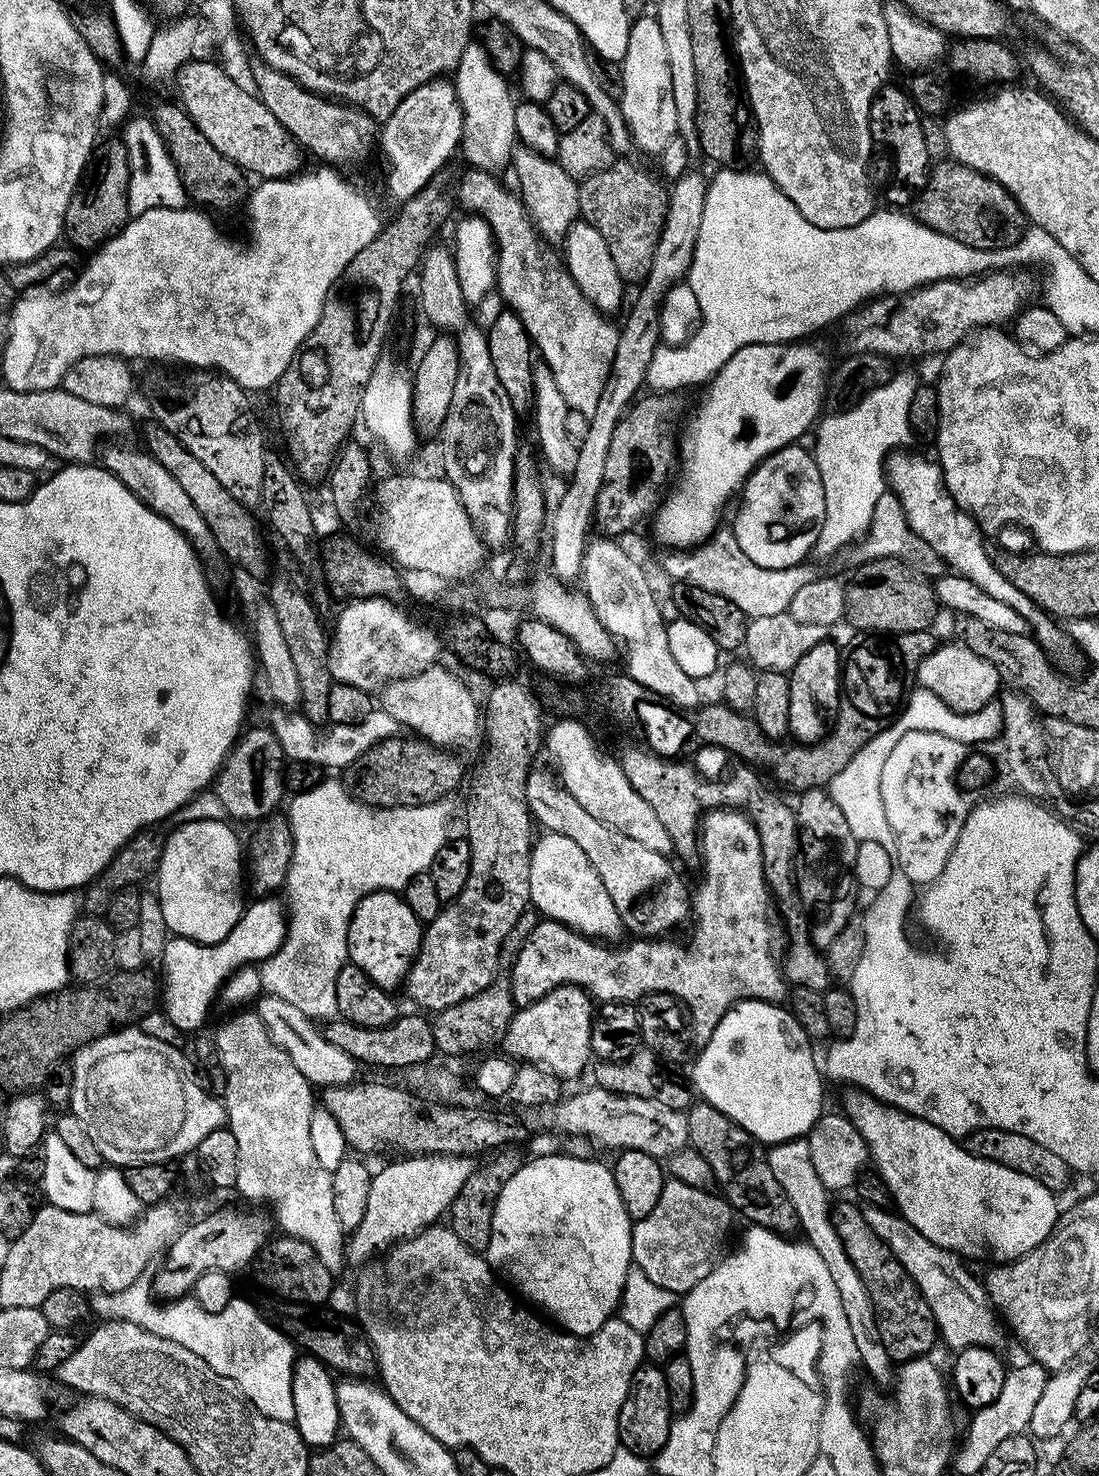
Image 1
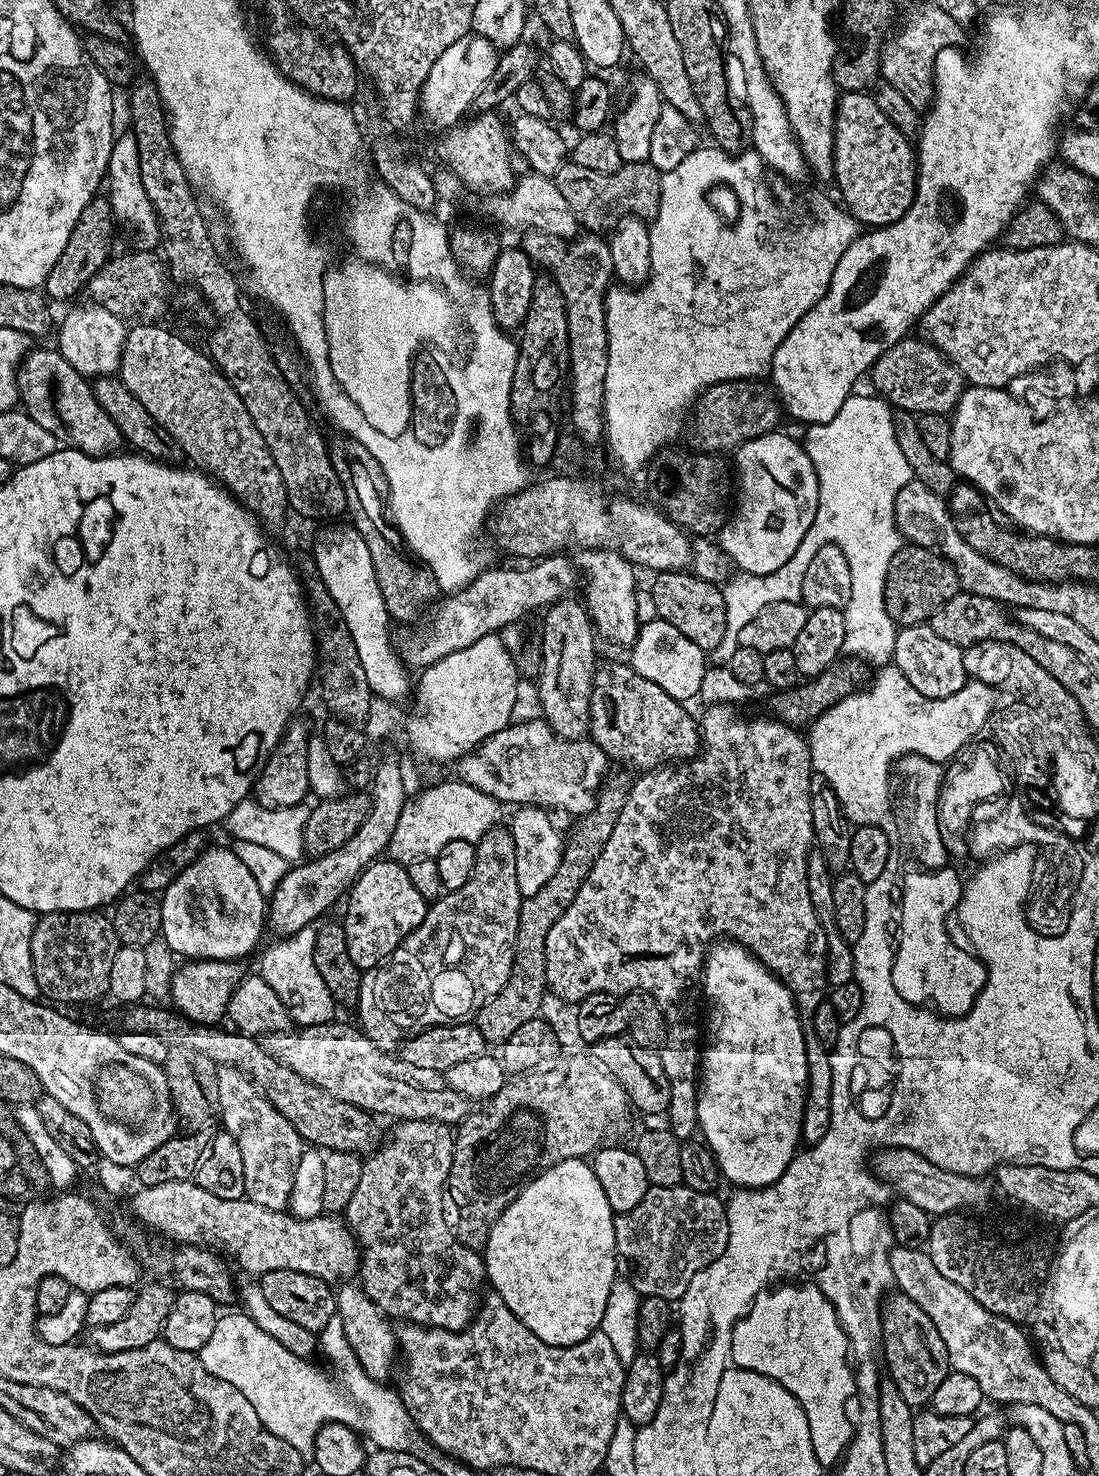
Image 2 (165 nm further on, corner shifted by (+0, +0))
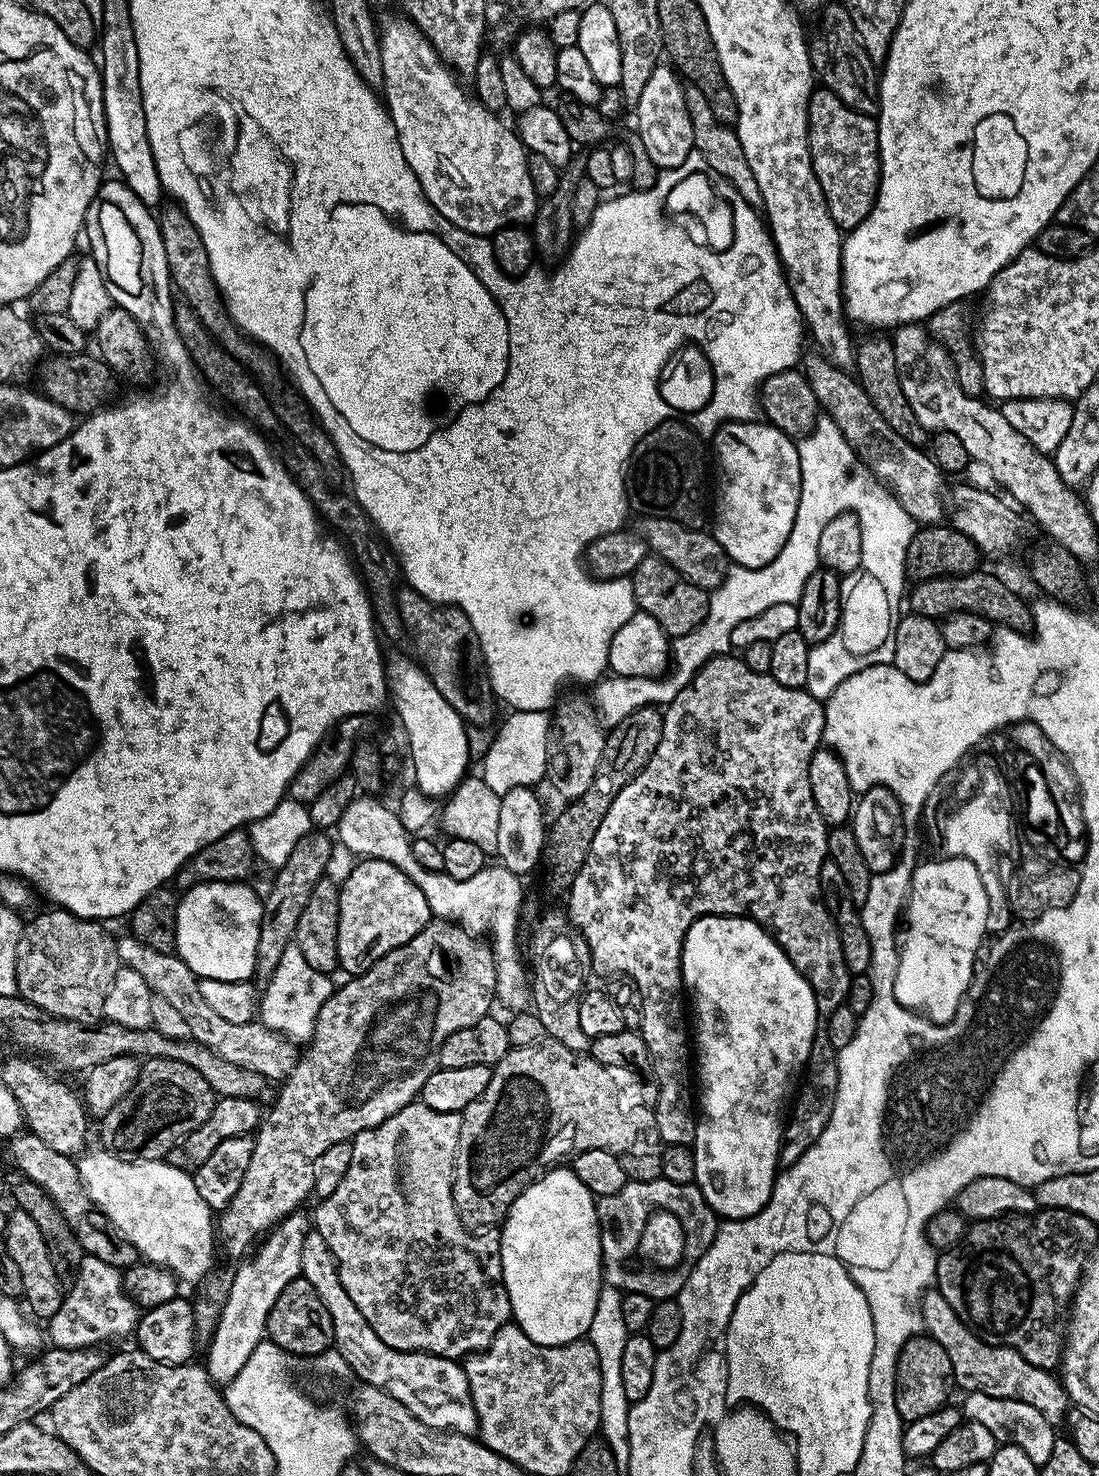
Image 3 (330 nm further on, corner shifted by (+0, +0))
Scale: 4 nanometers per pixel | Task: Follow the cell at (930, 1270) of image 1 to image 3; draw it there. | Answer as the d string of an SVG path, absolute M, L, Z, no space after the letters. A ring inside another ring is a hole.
M939 1290L925 1292L920 1303L920 1313L924 1323L924 1332L946 1350L950 1358L952 1375L955 1383L964 1387L965 1393L981 1392L994 1398L1010 1398L1034 1406L1034 1410L1044 1413L1044 1417L1053 1426L1059 1425L1067 1417L1070 1401L1063 1383L1052 1377L1053 1373L1046 1368L1030 1366L1022 1354L1013 1348L1005 1348L995 1342L981 1338L965 1324L964 1319L942 1298Z

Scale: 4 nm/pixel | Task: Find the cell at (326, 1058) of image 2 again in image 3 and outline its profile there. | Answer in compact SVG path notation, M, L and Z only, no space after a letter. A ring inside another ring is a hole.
M124 934L124 937L116 940L116 953L123 967L138 970L138 974L142 974L153 993L166 998L166 1002L170 1002L170 1006L174 1006L174 1010L178 1010L178 1014L186 1018L191 1039L218 1054L218 1058L234 1062L234 1066L242 1066L246 1070L254 1070L269 1082L282 1082L292 1073L298 1059L297 1045L287 1036L270 1030L262 1023L239 1024L226 1022L226 1018L218 1018L218 1014L214 1014L214 1010L202 998L200 980L179 956L170 952L150 950L150 946L140 944L130 934Z

